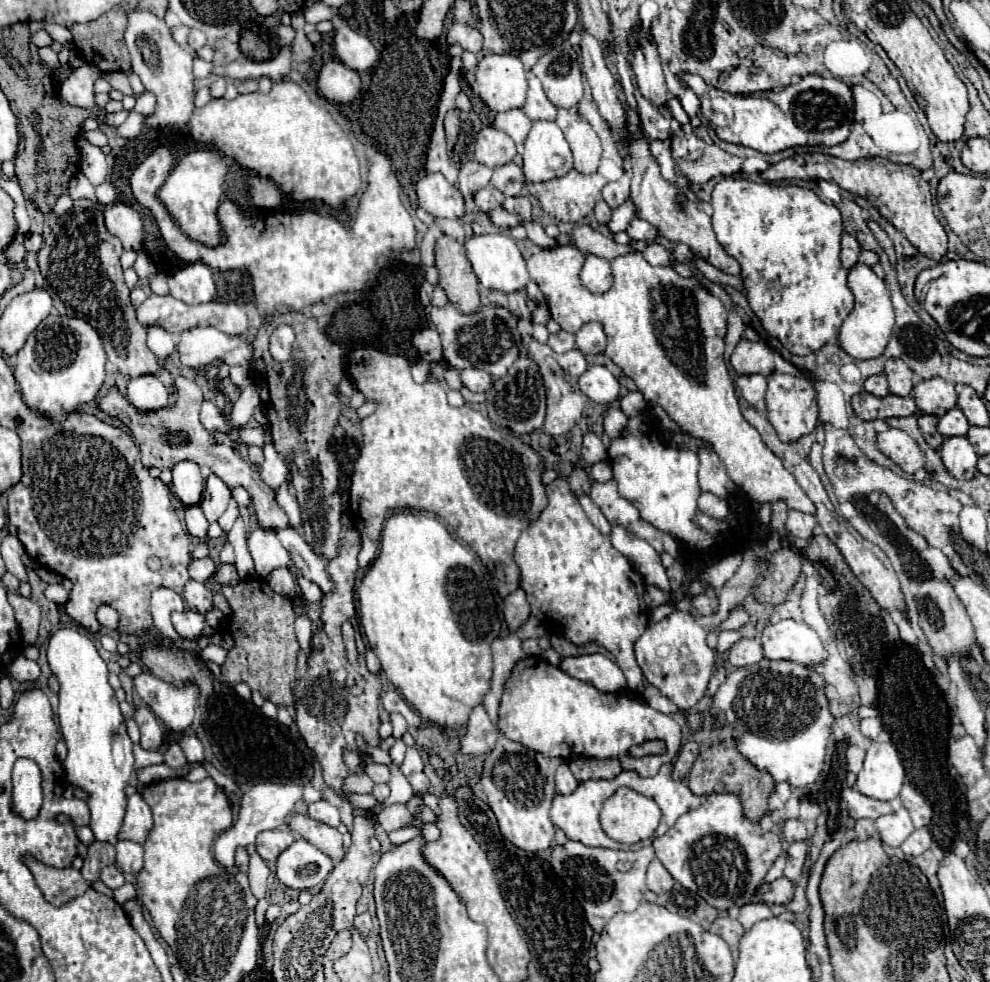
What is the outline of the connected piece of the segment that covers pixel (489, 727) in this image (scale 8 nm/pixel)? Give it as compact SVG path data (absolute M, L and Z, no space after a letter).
M483 706L471 712L467 732L461 738L461 752L465 754L489 754L497 742L497 730L489 720Z

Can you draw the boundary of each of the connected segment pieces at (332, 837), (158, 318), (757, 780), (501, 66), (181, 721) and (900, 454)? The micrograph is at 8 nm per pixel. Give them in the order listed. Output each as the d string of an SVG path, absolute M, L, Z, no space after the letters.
M305 814L291 816L289 828L297 832L301 838L305 838L307 842L311 842L315 848L319 848L323 854L327 854L333 862L339 862L345 858L343 836L337 832L337 828L317 822Z
M149 294L147 300L137 308L137 318L143 326L161 326L167 332L179 334L187 328L193 326L213 326L225 334L245 334L247 332L247 314L243 312L243 308L239 308L237 304L223 304L223 302L209 302L209 304L201 304L201 306L189 306L181 300L175 300L171 296L159 296L159 294Z
M725 740L719 742L711 748L707 748L705 752L701 752L691 768L691 774L687 776L689 788L693 794L697 796L707 796L713 792L729 792L729 794L739 794L741 806L743 806L743 814L751 820L751 822L759 822L767 812L767 800L775 788L775 780L769 772L761 772L757 770L747 758L743 758L743 754L737 750L733 740Z
M493 54L477 64L477 92L493 112L523 108L527 72L517 56Z
M141 672L139 676L133 676L133 686L169 732L183 734L189 730L199 698L195 684L177 688L169 682L159 680L151 672Z
M889 428L885 432L879 432L877 448L907 474L913 474L925 466L925 458L917 442L899 428Z

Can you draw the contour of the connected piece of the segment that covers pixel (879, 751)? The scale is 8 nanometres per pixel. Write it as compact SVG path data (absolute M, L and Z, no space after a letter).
M873 742L853 788L869 798L891 802L899 796L903 778L905 768L895 746L891 742Z

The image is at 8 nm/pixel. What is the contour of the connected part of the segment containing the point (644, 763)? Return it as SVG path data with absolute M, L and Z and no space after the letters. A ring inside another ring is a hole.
M527 656L519 660L511 672L511 676L505 682L501 706L499 706L499 718L497 718L497 730L505 738L513 742L521 742L529 750L541 752L549 758L617 758L623 766L623 770L633 770L639 776L653 776L659 772L663 764L671 764L675 754L681 748L681 726L667 714L653 710L637 692L631 692L629 688L617 690L617 692L599 692L593 684L577 680L569 674L565 674L561 668L551 666L541 656ZM647 740L665 740L667 752L661 756L645 756L645 758L631 758L627 750L635 744L643 744Z

